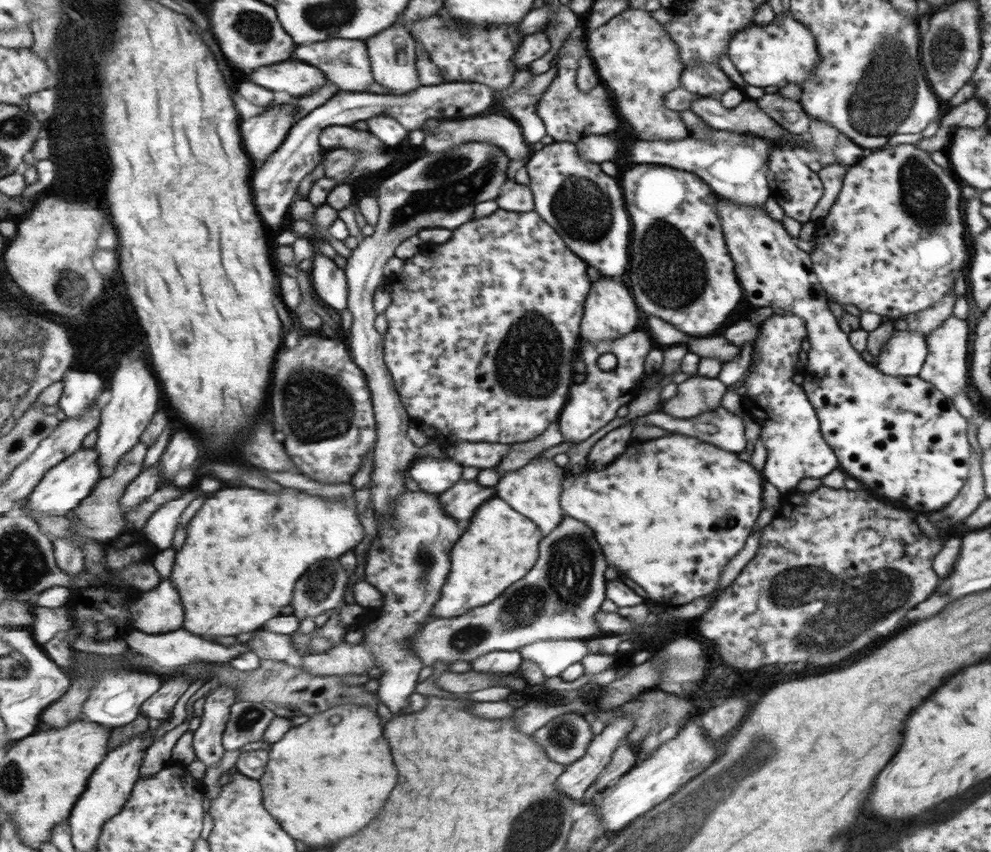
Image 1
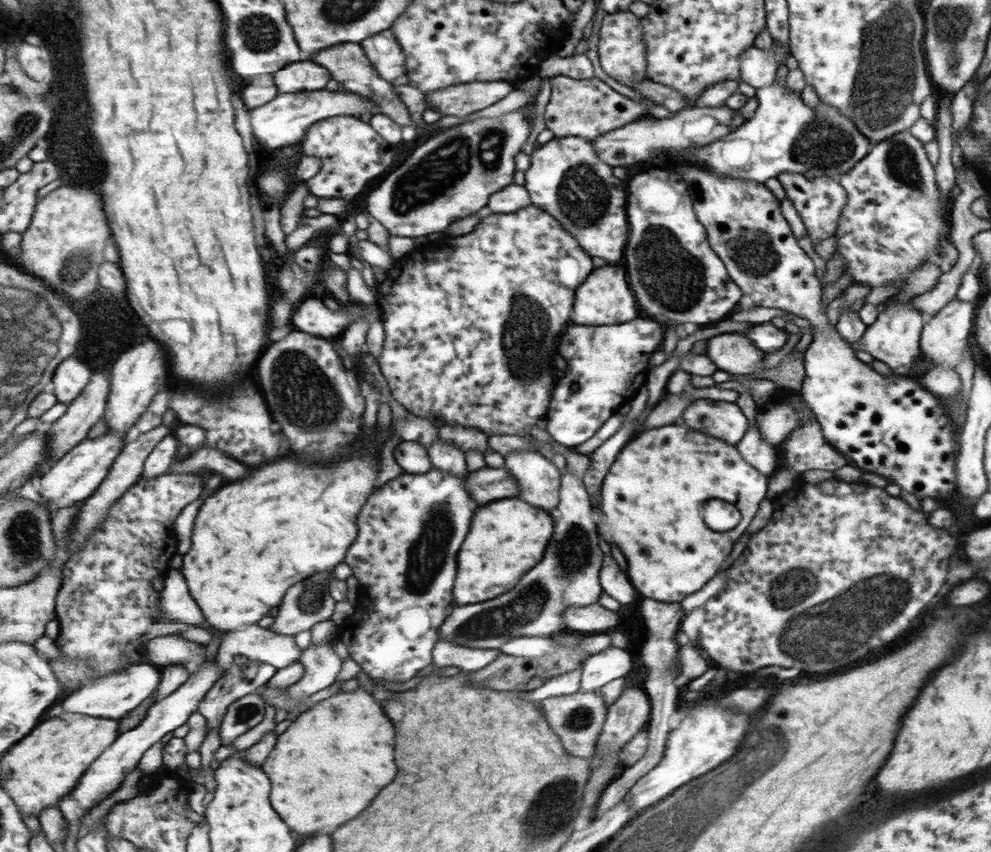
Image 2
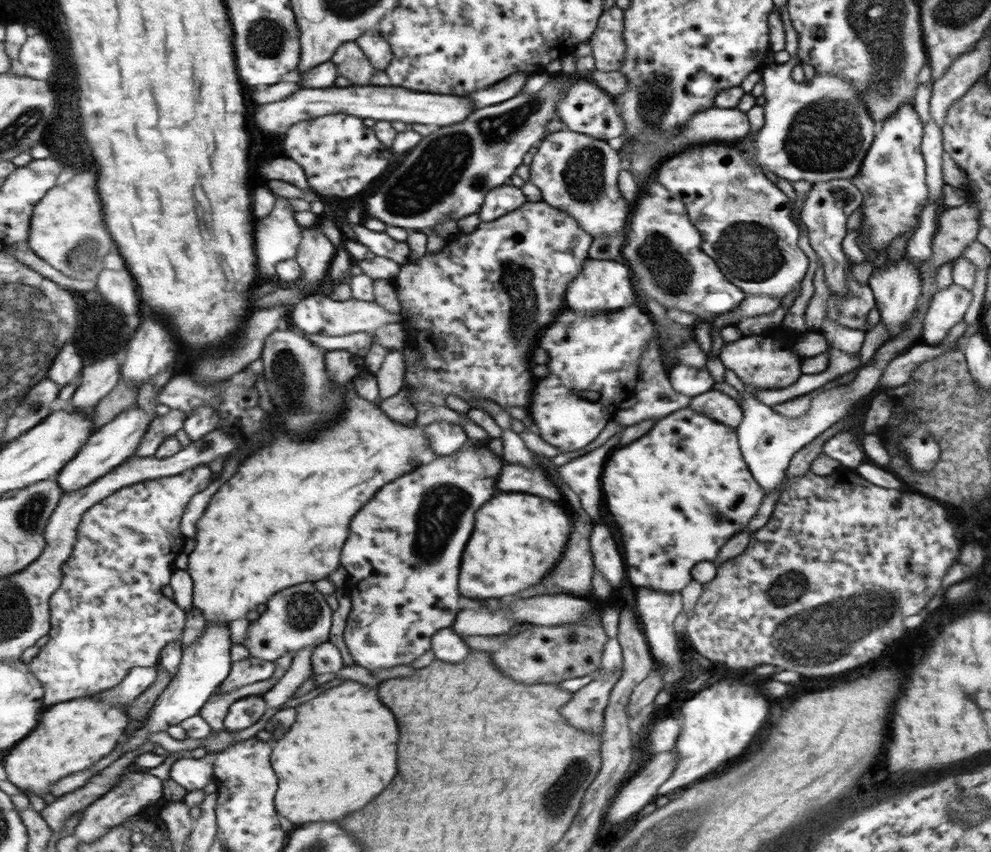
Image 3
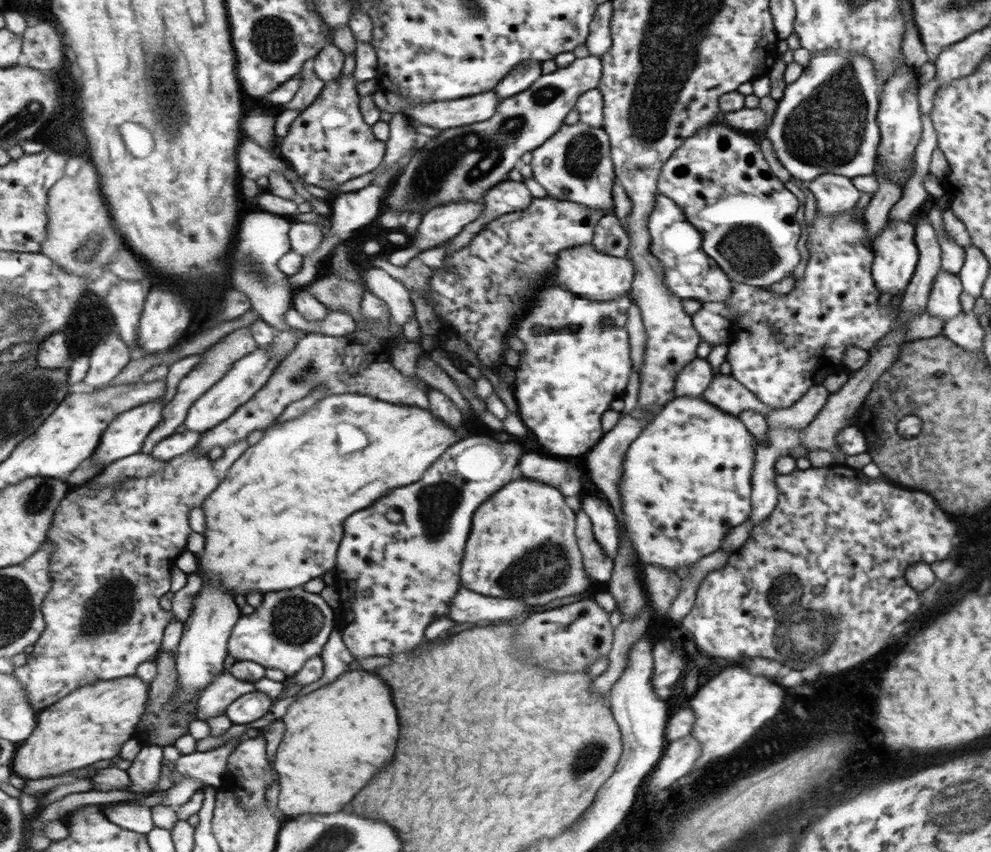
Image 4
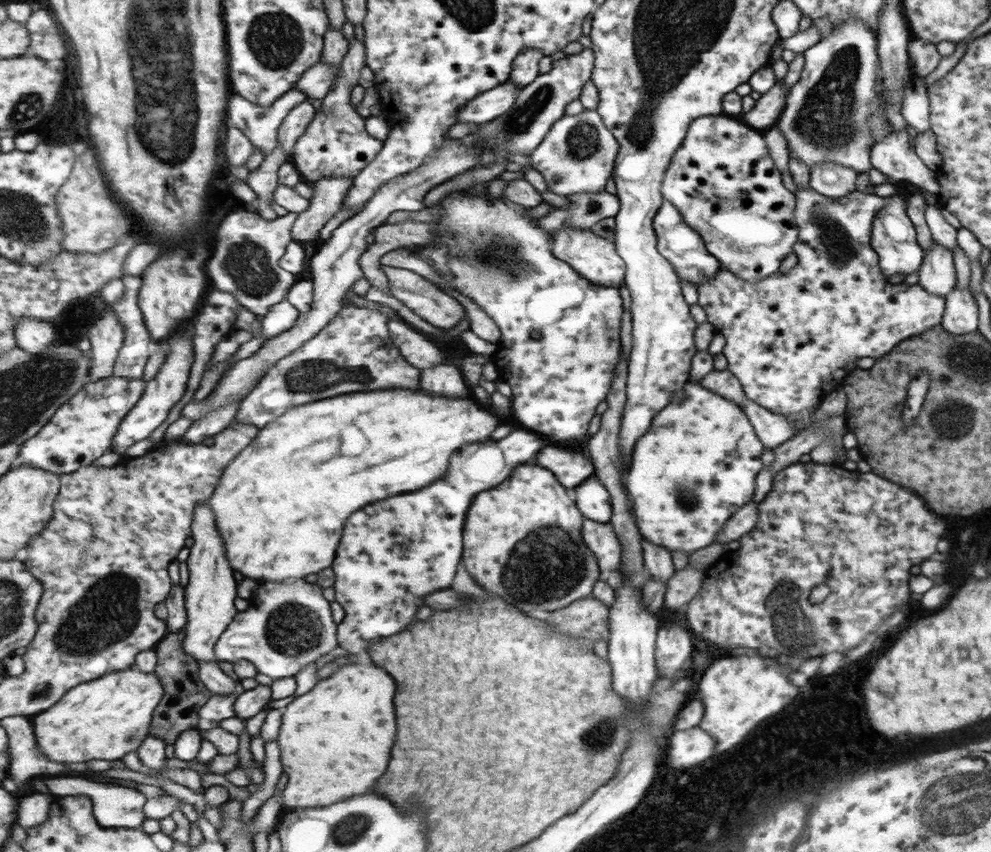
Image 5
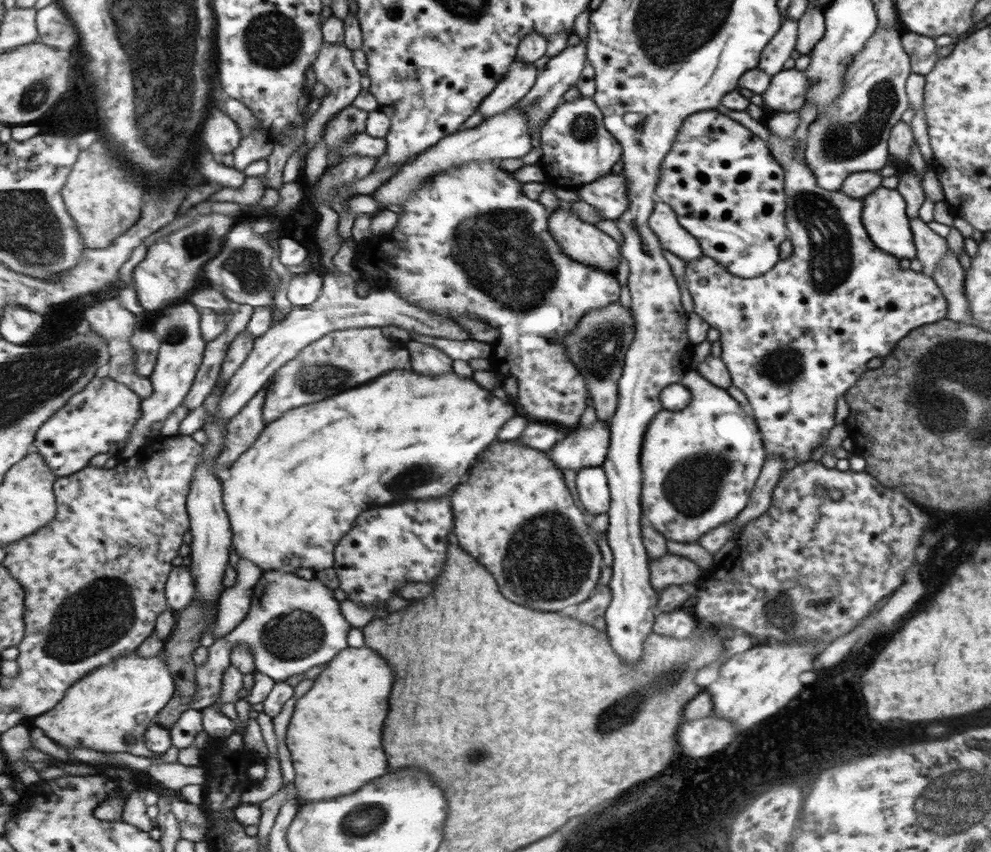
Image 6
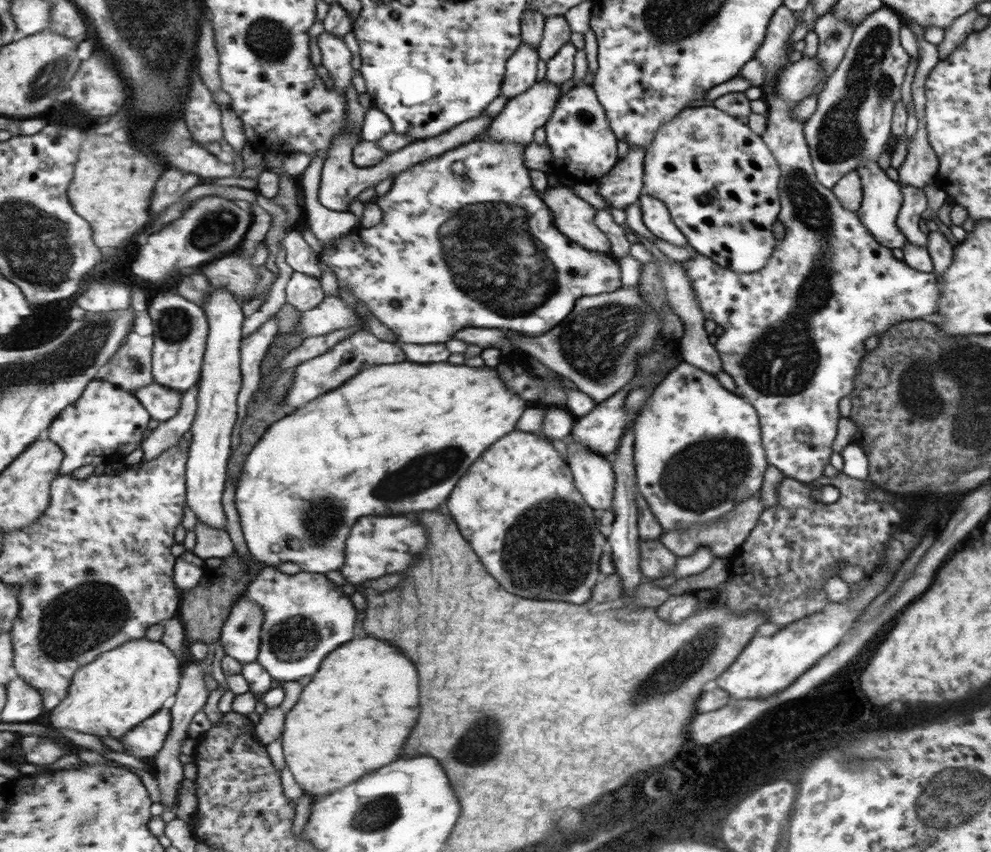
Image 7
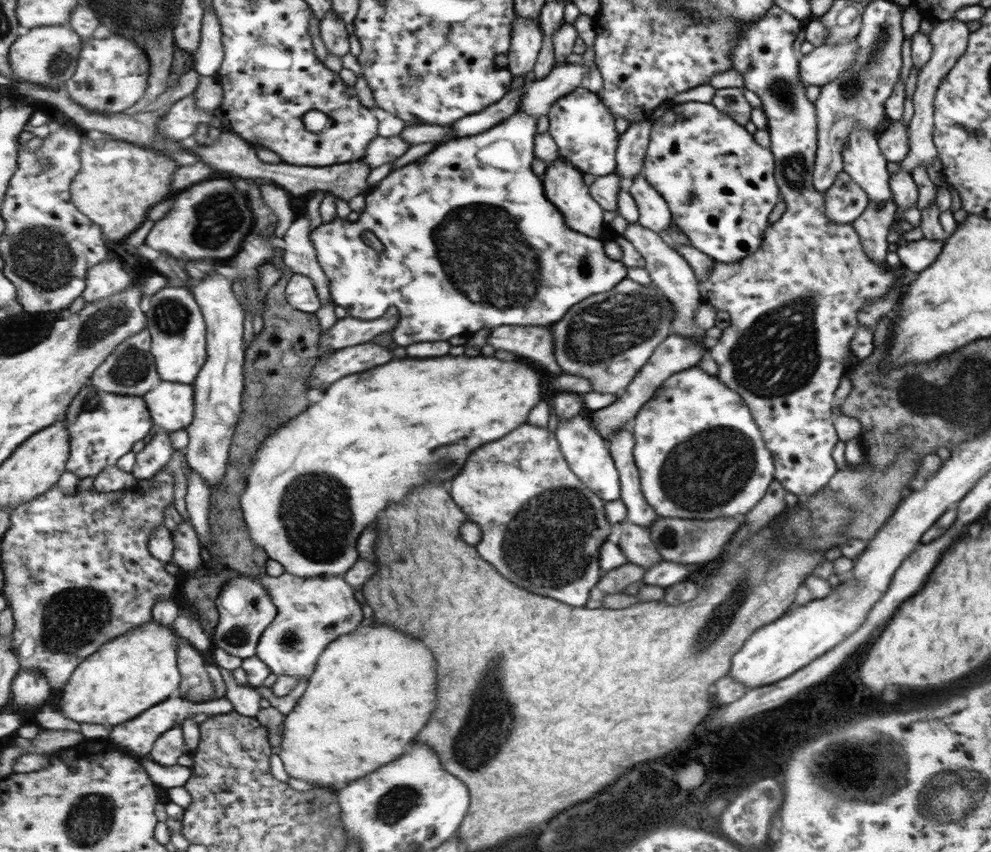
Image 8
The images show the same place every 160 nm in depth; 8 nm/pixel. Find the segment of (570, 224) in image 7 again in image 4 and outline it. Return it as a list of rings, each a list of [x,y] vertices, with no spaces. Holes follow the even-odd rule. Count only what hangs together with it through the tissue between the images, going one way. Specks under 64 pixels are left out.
[[[590,243],[579,247],[567,247],[559,254],[558,277],[560,284],[568,291],[589,300],[604,301],[627,296],[631,290],[631,274],[634,274],[629,260],[595,251]]]

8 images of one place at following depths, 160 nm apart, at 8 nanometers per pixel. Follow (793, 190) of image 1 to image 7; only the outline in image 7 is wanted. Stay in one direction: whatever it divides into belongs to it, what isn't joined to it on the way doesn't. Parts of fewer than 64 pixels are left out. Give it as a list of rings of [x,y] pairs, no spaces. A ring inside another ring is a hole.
[[[887,6],[873,12],[861,26],[853,29],[843,58],[816,94],[816,109],[804,120],[803,131],[811,151],[816,179],[825,188],[831,189],[843,175],[861,164],[877,162],[885,154],[883,150],[889,146],[889,118],[892,118],[895,104],[899,102],[899,86],[909,62],[909,56],[899,46],[899,29],[901,22],[897,14],[887,10]]]

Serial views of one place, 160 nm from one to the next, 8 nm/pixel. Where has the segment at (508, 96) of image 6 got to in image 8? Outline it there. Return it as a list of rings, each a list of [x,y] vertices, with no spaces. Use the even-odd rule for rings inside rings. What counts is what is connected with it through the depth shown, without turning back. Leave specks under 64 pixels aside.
[[[521,16],[516,18],[516,23],[512,29],[512,47],[507,54],[507,67],[514,76],[525,78],[525,74],[529,74],[531,70],[535,71],[536,62],[540,56],[541,49],[544,47],[545,39],[544,29],[541,28],[539,19],[525,20],[525,18],[521,18]]]

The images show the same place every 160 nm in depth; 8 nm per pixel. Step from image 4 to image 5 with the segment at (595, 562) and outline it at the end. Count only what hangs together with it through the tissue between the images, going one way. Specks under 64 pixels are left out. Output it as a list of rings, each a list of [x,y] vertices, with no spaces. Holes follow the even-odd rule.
[[[586,518],[580,531],[584,543],[596,557],[602,572],[619,568],[620,544],[610,523],[600,523]]]

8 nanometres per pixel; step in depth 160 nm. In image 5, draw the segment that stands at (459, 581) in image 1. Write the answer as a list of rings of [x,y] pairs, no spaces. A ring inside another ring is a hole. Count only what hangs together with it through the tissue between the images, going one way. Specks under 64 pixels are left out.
[[[521,464],[517,466],[515,474],[505,480],[499,488],[489,492],[481,492],[477,496],[473,508],[469,508],[469,524],[465,524],[465,564],[471,576],[485,586],[487,590],[503,596],[507,602],[517,606],[524,613],[535,610],[550,613],[568,604],[575,603],[579,598],[585,598],[593,582],[599,576],[596,557],[588,549],[581,536],[583,526],[582,514],[575,508],[575,504],[567,498],[565,485],[547,468]]]

